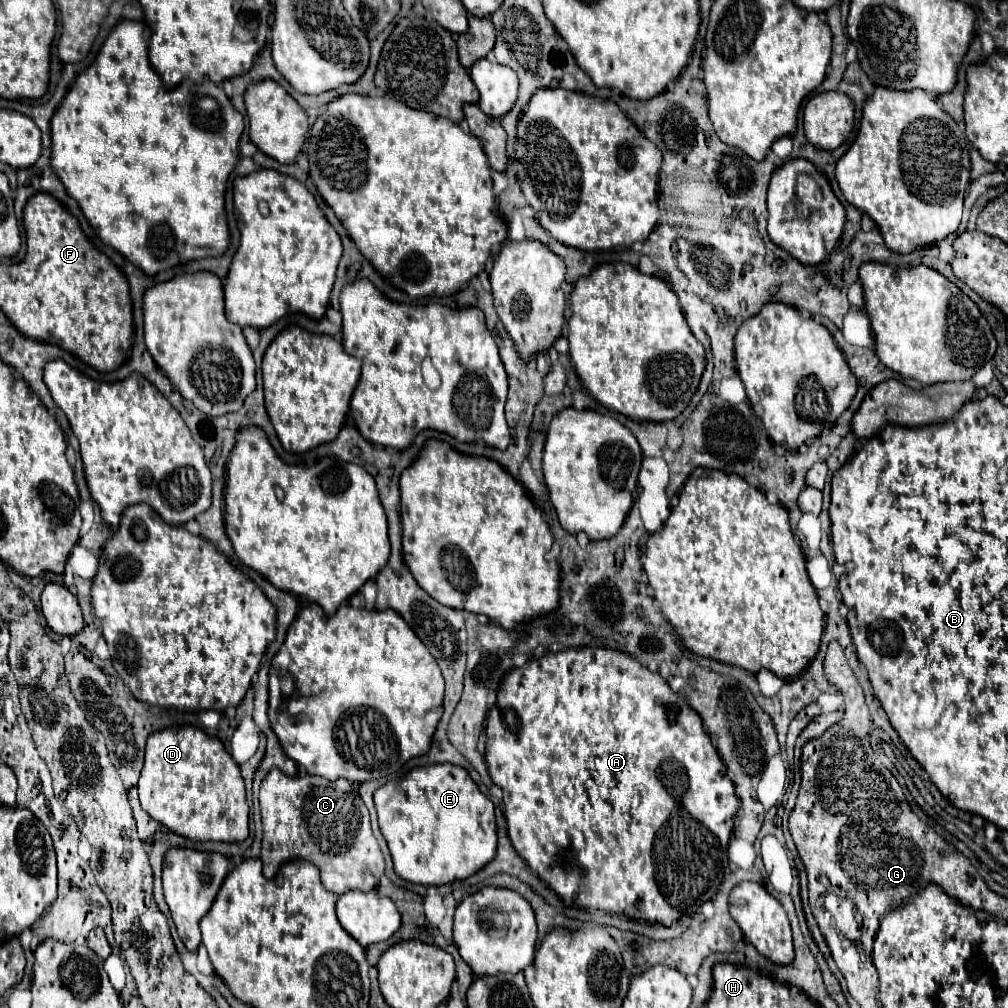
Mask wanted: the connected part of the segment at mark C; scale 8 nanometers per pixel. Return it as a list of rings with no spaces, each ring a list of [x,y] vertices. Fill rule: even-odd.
[[[271,769],[259,789],[263,841],[261,861],[263,875],[273,879],[279,865],[291,857],[305,859],[321,871],[321,883],[327,891],[343,895],[349,889],[371,891],[383,875],[383,855],[373,837],[371,819],[355,785],[329,783],[317,775],[305,779],[289,777],[279,769]],[[349,837],[355,837],[349,847]]]

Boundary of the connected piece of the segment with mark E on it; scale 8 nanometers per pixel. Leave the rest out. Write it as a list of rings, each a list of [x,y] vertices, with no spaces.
[[[447,763],[417,767],[379,787],[373,799],[395,873],[409,883],[437,887],[467,879],[495,857],[495,807],[463,767]]]

